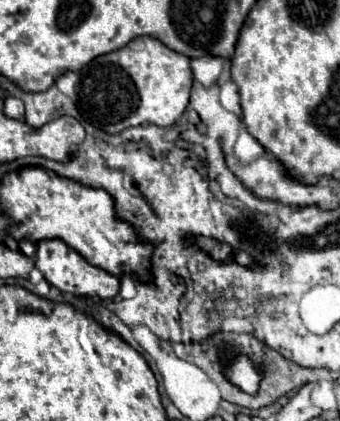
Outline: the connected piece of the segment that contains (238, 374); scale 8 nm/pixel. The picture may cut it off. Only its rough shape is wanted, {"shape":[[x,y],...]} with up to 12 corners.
{"shape":[[238,357],[226,369],[242,391],[258,391],[260,373],[248,357]]}

